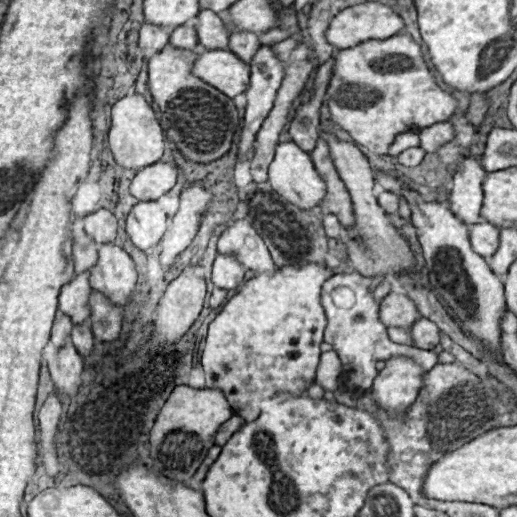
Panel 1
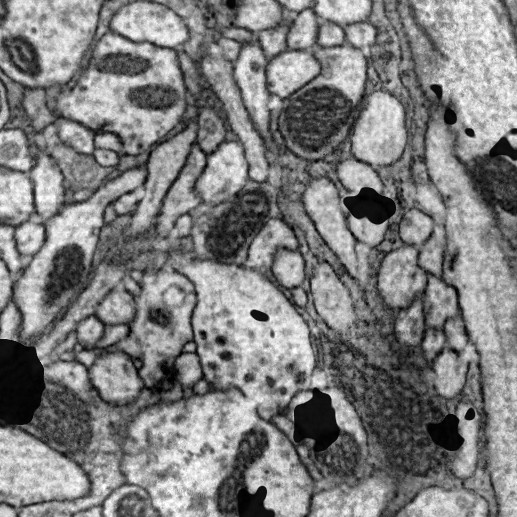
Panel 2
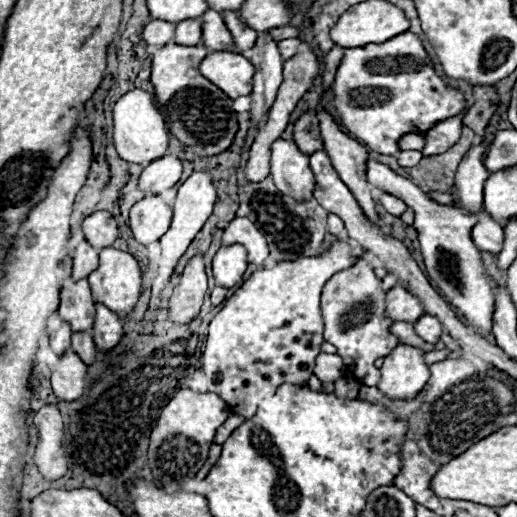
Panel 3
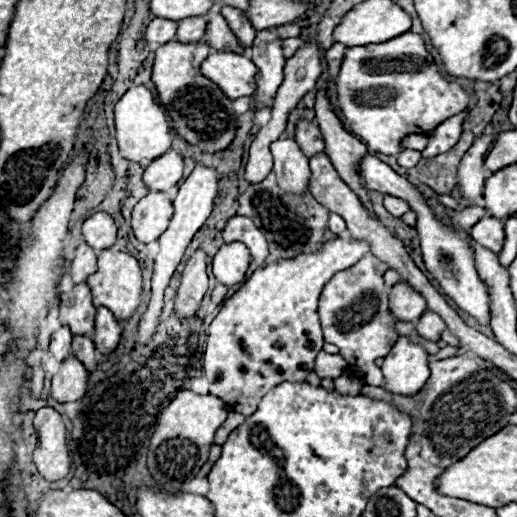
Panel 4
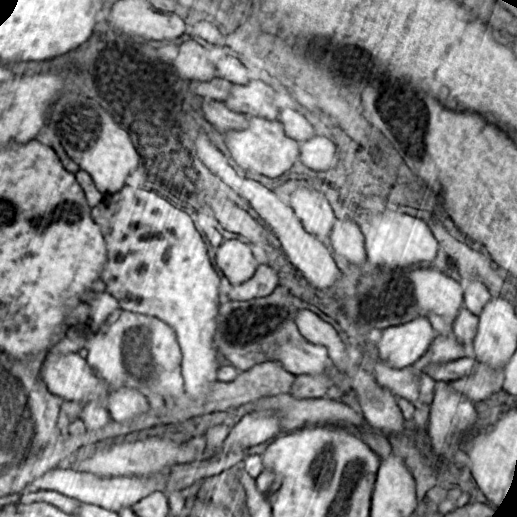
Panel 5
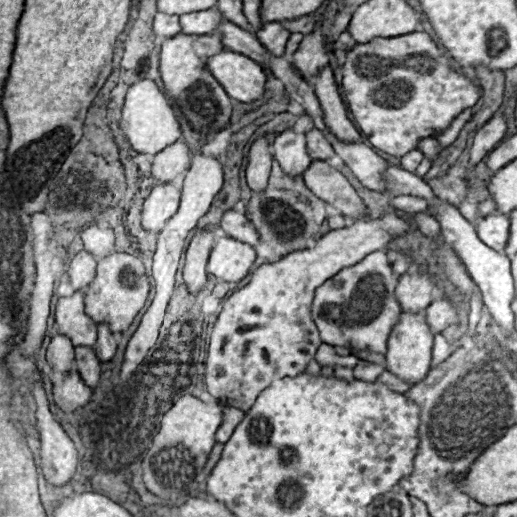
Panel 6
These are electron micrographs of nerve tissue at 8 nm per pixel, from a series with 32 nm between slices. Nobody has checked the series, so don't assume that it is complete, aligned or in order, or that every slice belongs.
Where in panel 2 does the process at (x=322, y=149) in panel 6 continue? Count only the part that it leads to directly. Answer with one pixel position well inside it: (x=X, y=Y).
(x=210, y=130)

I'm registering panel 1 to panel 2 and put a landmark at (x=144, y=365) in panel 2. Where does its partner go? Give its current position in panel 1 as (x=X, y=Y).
(x=372, y=365)

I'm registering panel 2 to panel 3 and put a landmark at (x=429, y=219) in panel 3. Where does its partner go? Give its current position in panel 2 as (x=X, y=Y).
(x=87, y=219)

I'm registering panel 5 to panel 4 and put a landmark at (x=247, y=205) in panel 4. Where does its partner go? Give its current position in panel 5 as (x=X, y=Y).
(x=280, y=299)

